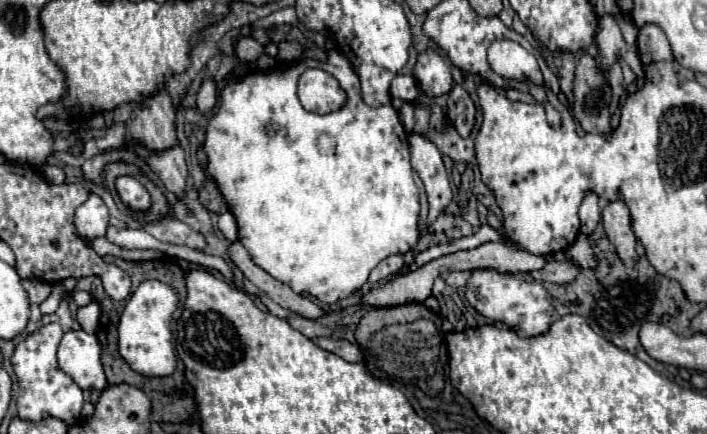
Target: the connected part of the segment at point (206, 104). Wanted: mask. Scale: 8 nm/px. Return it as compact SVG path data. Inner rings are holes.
M211 78L211 80L205 80L203 84L201 84L201 90L199 90L199 94L197 94L197 108L203 112L203 114L207 114L213 106L215 106L215 80Z

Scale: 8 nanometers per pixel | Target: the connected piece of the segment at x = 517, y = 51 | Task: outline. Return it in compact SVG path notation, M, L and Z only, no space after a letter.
M511 40L493 42L487 50L487 56L493 72L497 72L503 78L517 78L517 80L527 78L531 82L543 82L535 56L517 42Z

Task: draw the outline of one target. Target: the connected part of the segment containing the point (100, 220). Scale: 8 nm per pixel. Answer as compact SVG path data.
M89 194L87 202L83 202L75 210L75 228L83 240L91 240L97 236L105 236L109 222L109 212L105 202L97 194Z

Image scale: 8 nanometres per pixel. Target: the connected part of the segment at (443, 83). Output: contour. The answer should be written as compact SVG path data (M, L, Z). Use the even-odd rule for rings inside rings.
M427 50L419 54L413 76L419 82L419 88L429 96L447 94L453 87L450 64L435 50Z

